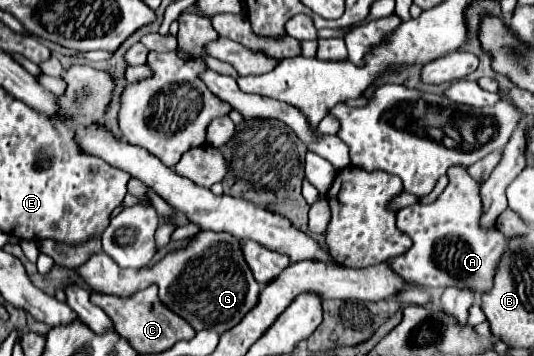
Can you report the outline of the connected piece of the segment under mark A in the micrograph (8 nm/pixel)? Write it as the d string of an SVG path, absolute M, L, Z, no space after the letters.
M450 167L448 175L448 187L442 191L442 195L432 205L410 205L396 213L396 225L400 231L404 231L412 239L412 247L394 257L386 259L386 265L394 267L402 279L410 279L410 283L420 287L462 287L470 289L476 295L476 301L480 301L480 295L490 291L494 281L494 269L498 269L498 259L506 253L506 235L498 231L498 227L482 227L482 197L480 197L480 181L474 181L466 167Z

